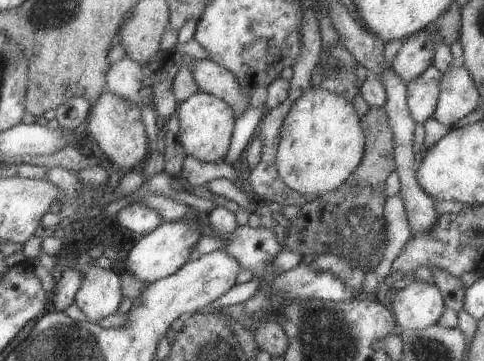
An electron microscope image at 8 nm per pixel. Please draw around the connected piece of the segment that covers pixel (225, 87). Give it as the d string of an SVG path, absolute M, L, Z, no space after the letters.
M195 59L191 70L198 90L221 98L238 118L249 105L249 98L242 94L229 70L213 63L210 59Z

